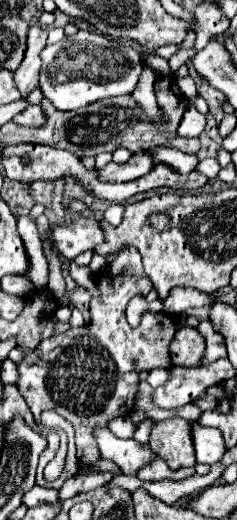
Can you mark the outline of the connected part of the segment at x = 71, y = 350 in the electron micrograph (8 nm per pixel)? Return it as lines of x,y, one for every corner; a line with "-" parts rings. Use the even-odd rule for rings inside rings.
120,248
118,254
114,254
114,260
110,266
96,276
96,288
100,290
100,296
92,296
90,300
90,324
82,328
70,328
64,334
58,334
56,338
42,340
36,348
36,352
24,356
22,362
18,362
18,390
26,398
32,414
36,420
40,420
40,414
44,410
52,410
72,422
76,430
76,448
78,448
78,460
84,466
96,466
102,456
98,452
98,442
94,440
94,428
106,428
110,420
118,416
126,416
134,408
136,392
138,392
138,374
142,370
152,368
168,368
170,360
170,340
174,338
174,318
166,312
144,312
142,322
138,328
132,328
126,320
126,306
134,296
146,296
152,290
150,278
144,274
142,258
136,248

